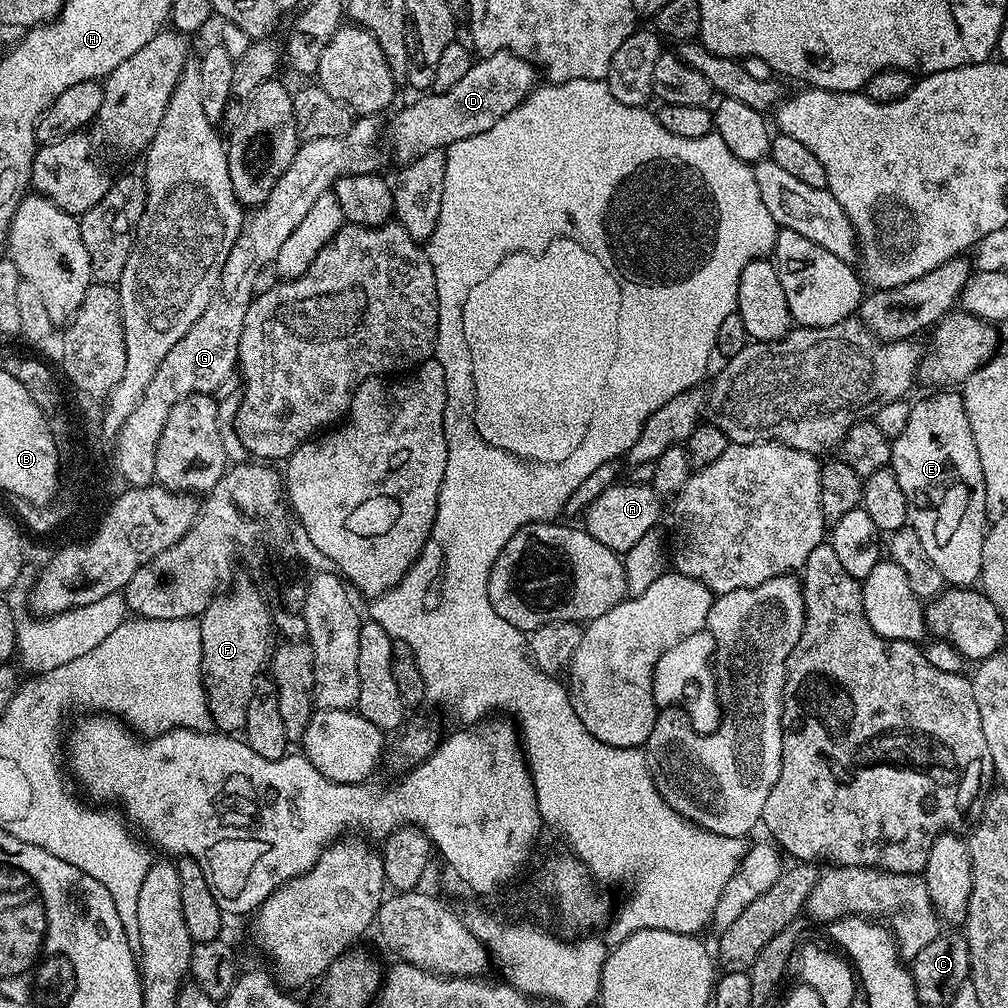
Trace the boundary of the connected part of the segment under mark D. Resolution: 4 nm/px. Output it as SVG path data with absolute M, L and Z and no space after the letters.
M495 52L477 59L450 90L421 95L421 100L406 105L393 118L392 125L386 128L393 154L405 165L414 158L422 158L422 154L439 152L449 144L462 142L462 138L482 134L482 130L494 126L498 118L517 108L534 91L538 84L536 76L537 69L531 62L512 52Z

